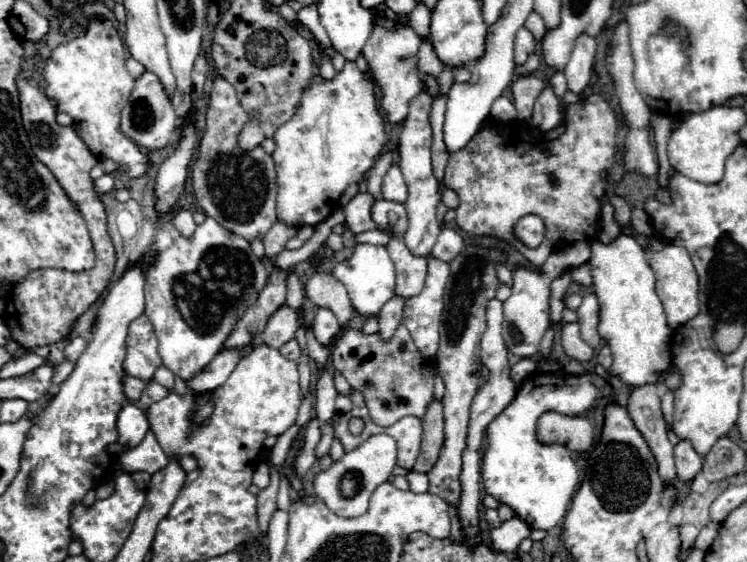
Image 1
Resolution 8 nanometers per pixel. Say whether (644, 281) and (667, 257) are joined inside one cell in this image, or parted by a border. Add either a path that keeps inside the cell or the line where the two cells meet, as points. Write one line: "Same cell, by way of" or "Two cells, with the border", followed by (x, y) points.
Two cells, with the border (648, 254), (648, 264), (656, 277), (656, 294), (664, 307), (668, 326), (674, 330)

